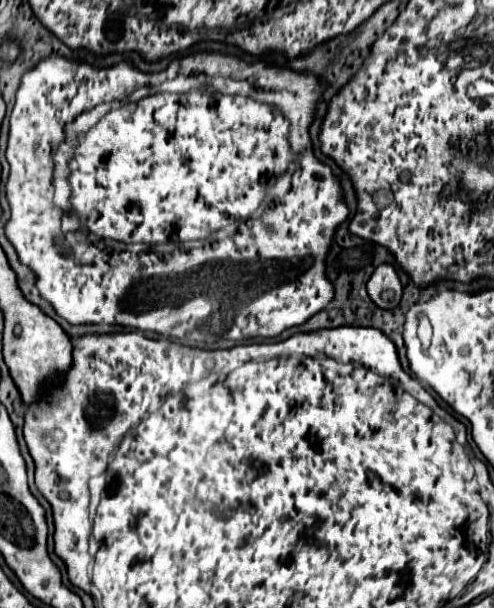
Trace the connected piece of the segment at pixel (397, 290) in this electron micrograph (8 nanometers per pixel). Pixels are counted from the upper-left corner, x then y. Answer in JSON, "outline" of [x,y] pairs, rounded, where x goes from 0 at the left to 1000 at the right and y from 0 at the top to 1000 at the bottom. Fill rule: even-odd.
{"outline":[[[775,433],[759,442],[751,459],[743,462],[743,482],[751,495],[771,508],[796,508],[812,498],[816,469],[791,433]]]}

